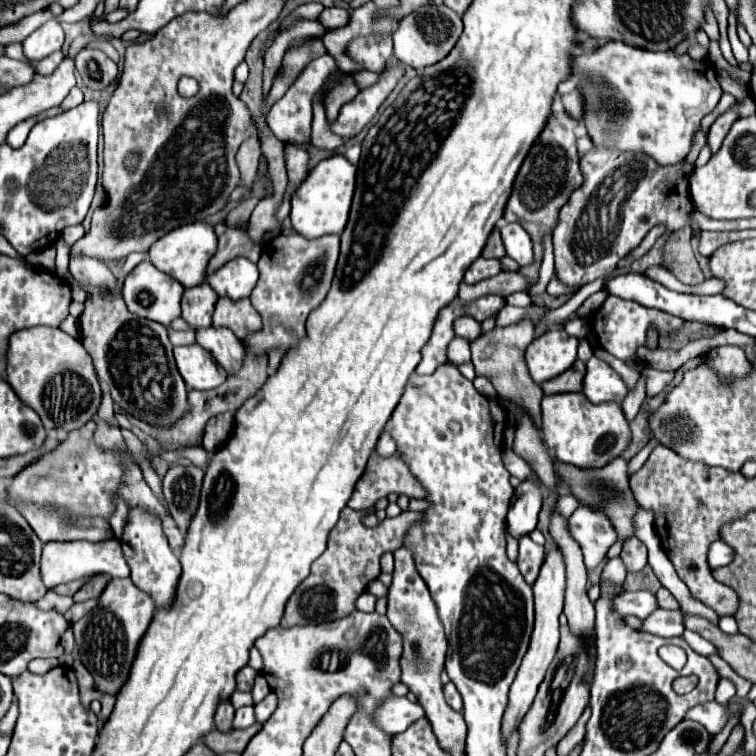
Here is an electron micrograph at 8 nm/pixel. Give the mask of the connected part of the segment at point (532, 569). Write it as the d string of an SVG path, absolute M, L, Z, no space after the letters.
M523 535L519 539L519 557L517 557L517 567L521 571L521 575L525 577L525 581L529 585L535 583L537 579L537 573L539 573L539 567L543 563L543 557L545 557L545 549L537 543L531 541L529 535Z

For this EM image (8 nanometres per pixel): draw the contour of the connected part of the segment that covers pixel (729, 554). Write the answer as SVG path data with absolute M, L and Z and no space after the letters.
M715 541L711 547L709 547L709 567L711 569L717 569L717 567L723 567L723 565L729 565L735 557L735 551L725 543L725 541Z

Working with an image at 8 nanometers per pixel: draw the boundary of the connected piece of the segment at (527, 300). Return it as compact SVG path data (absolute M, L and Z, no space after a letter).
M517 291L517 293L511 293L509 297L505 297L507 305L513 305L513 307L529 307L531 305L531 297L527 291Z

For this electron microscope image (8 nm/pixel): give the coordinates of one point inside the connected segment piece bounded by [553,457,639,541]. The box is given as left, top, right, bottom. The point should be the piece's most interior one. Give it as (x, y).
(607, 488)

